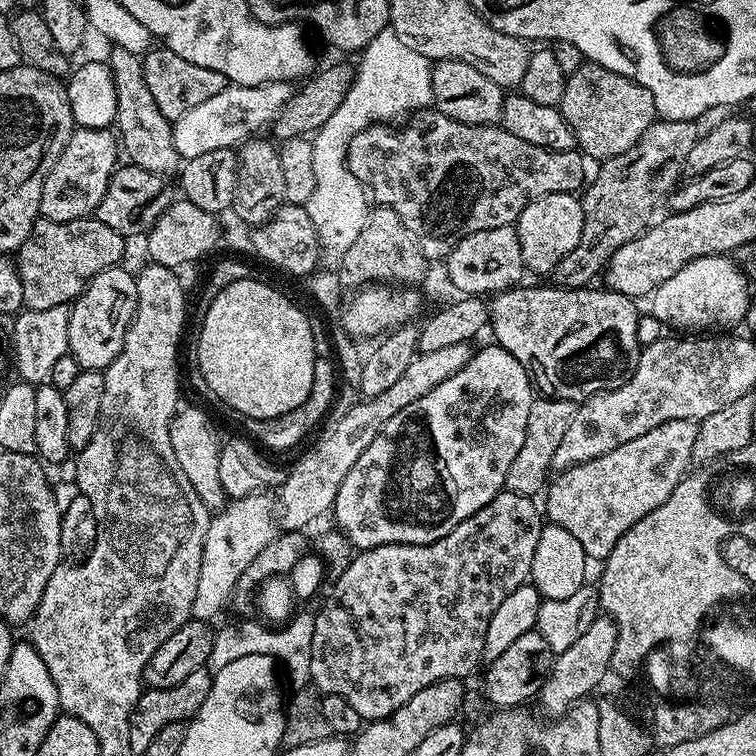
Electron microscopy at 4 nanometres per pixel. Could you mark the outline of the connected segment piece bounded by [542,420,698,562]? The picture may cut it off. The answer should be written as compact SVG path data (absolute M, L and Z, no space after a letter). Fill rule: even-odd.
M694 420L662 422L650 434L618 446L610 454L602 454L602 458L590 458L590 462L575 464L553 475L544 504L542 500L547 523L556 524L575 537L588 558L604 561L634 522L646 518L650 510L658 510L674 494L674 486L684 479L692 464L697 427Z

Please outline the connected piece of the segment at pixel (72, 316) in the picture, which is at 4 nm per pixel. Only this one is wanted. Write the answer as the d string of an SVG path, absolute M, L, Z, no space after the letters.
M124 266L102 270L88 283L84 291L76 297L68 313L68 351L84 370L103 370L109 368L118 358L124 345L128 328L138 306L138 286L136 276L128 273Z

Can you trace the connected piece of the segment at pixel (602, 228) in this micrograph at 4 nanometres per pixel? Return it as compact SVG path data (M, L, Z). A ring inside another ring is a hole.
M658 118L649 126L646 134L642 134L642 138L638 138L638 142L634 142L634 146L630 146L630 150L626 150L626 154L618 154L614 158L603 161L597 167L600 169L597 170L596 177L593 180L591 177L590 183L582 192L584 206L582 238L576 249L570 254L566 254L566 258L562 258L562 262L558 262L558 266L551 272L550 280L555 287L589 287L595 281L592 279L596 275L597 279L607 269L609 258L622 246L626 246L626 242L630 242L649 227L650 221L653 219L652 211L659 204L661 207L662 201L677 184L681 183L682 177L685 175L690 150L694 150L694 142L698 135L696 127L698 124L694 120L661 120Z

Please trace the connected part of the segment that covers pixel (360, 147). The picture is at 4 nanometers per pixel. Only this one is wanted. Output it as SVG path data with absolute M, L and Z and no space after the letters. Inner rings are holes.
M421 110L400 127L404 126L405 128L400 128L395 132L395 127L373 124L363 128L358 134L354 134L354 138L348 147L348 169L354 174L354 178L360 180L360 183L364 185L370 193L371 199L377 205L394 209L398 218L402 218L406 230L410 230L410 234L416 239L416 245L419 246L420 253L432 262L436 262L436 260L443 261L452 253L454 246L458 246L458 242L462 242L462 238L474 234L478 230L494 230L498 226L515 225L517 218L522 214L522 210L526 210L526 206L530 206L530 202L534 202L534 198L542 198L542 194L554 194L555 192L579 193L586 184L586 176L584 180L584 163L586 163L586 160L579 151L555 152L554 150L546 150L542 146L533 146L530 142L522 142L522 138L507 132L499 123L467 124L466 122L458 122L449 116L444 116L441 112L435 110Z

